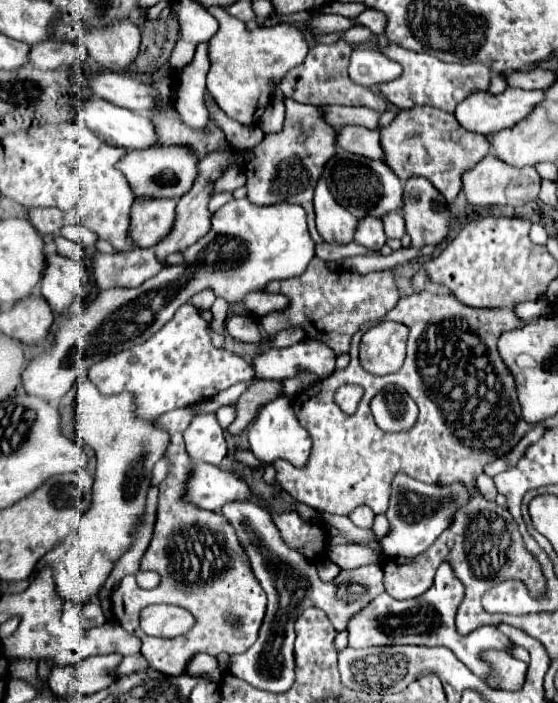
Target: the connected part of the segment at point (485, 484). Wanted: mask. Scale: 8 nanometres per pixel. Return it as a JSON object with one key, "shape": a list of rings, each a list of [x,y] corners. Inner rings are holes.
{"shape":[[[480,474],[478,478],[476,478],[476,488],[478,488],[478,492],[486,498],[486,500],[494,500],[496,498],[496,486],[494,486],[494,482],[492,482],[492,478],[490,476],[486,476],[486,474]]]}

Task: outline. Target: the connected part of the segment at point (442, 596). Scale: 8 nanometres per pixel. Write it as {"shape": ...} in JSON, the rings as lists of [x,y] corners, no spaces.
{"shape":[[[444,562],[430,590],[412,600],[394,600],[386,592],[374,598],[366,608],[354,614],[348,624],[348,646],[350,648],[368,648],[368,646],[386,646],[386,644],[416,644],[416,646],[446,646],[458,660],[462,660],[480,680],[484,680],[492,670],[488,664],[480,662],[480,654],[486,650],[506,650],[508,638],[496,626],[480,626],[470,634],[460,634],[454,626],[454,604],[460,602],[460,593],[464,586],[454,578],[452,568]]]}

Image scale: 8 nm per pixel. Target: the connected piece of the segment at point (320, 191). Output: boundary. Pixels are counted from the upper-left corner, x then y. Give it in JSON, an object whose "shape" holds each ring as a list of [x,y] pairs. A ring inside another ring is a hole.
{"shape":[[[324,178],[318,180],[314,190],[314,212],[318,232],[326,242],[352,242],[358,218],[334,202],[334,196]]]}

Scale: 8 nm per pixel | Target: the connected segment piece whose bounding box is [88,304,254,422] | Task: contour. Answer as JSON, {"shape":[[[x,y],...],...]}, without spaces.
{"shape":[[[182,304],[158,334],[130,350],[110,354],[93,364],[88,378],[104,396],[132,392],[136,414],[148,422],[164,412],[214,398],[220,390],[252,378],[254,368],[250,368],[240,356],[216,348],[206,326],[206,320],[192,304]]]}

